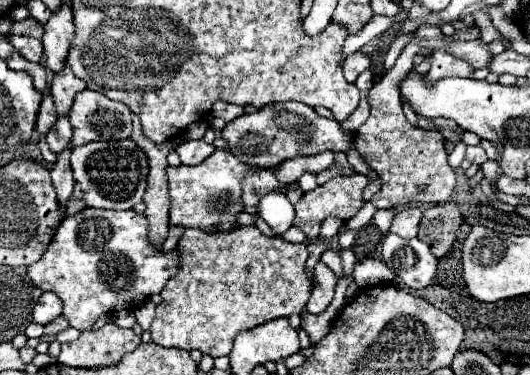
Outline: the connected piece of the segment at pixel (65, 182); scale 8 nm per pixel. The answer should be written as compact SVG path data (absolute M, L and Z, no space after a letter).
M69 148L59 152L57 162L51 170L51 178L53 178L53 184L57 188L57 198L59 198L59 204L63 210L65 210L65 204L67 204L67 200L73 192L73 184L75 184L75 180L71 176L71 166L69 166L69 154L71 154Z

